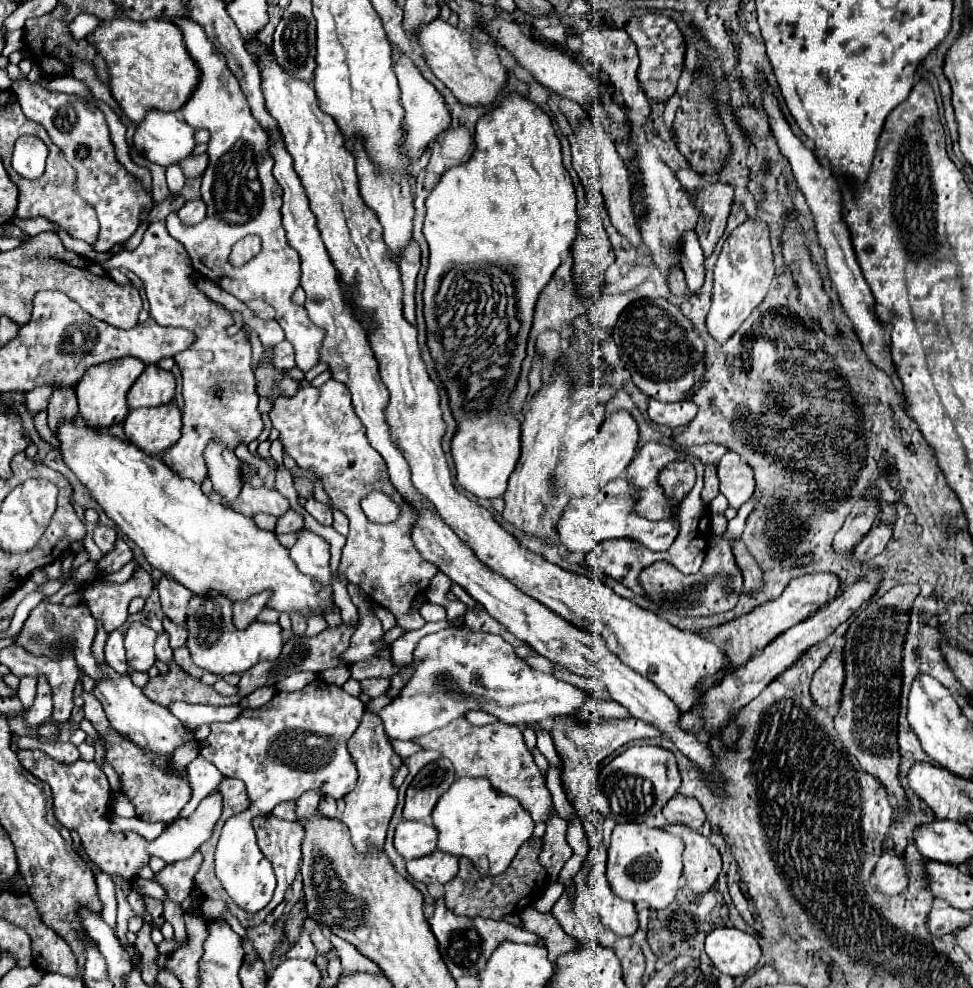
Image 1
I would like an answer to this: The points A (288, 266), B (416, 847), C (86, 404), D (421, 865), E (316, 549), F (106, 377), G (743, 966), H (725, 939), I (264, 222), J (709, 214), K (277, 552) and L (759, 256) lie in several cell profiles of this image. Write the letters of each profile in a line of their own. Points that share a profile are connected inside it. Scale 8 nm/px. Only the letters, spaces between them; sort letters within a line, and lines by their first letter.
A I
B
C F
D
E
G H
J
K
L

